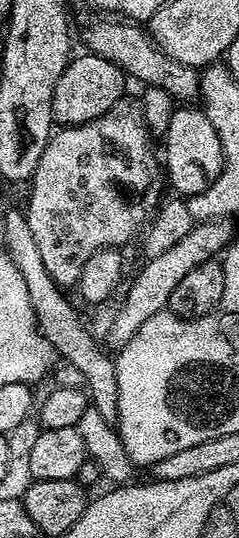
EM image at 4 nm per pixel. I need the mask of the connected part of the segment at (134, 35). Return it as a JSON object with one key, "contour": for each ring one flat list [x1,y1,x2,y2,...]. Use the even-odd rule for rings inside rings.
{"contour":[[105,16,102,22,93,22,81,38,85,41,84,49,91,54,103,56,103,60,111,60,124,70,130,79,138,78,146,87,158,86,169,93,177,104,193,104,200,95,200,73,198,67,179,64,171,56,167,56,158,46,154,46,153,38,144,25,132,20,122,20,117,16]]}

